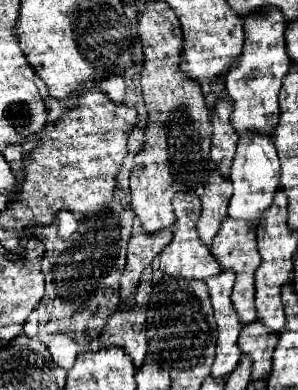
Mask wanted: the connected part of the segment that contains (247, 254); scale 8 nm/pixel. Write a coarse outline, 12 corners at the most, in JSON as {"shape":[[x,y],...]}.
{"shape":[[227,217],[211,243],[235,271],[233,307],[243,325],[255,317],[257,225]]}

